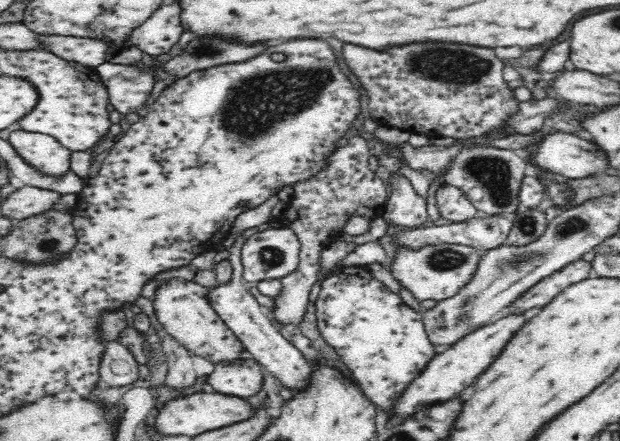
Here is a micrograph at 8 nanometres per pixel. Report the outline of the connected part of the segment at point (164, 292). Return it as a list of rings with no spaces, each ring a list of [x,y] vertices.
[[[170,280],[168,284],[160,284],[154,298],[154,310],[166,332],[172,338],[176,338],[180,346],[192,350],[196,356],[202,356],[218,364],[218,362],[238,362],[238,358],[244,352],[244,344],[240,342],[240,338],[214,310],[210,302],[210,288],[204,288],[194,282]]]

